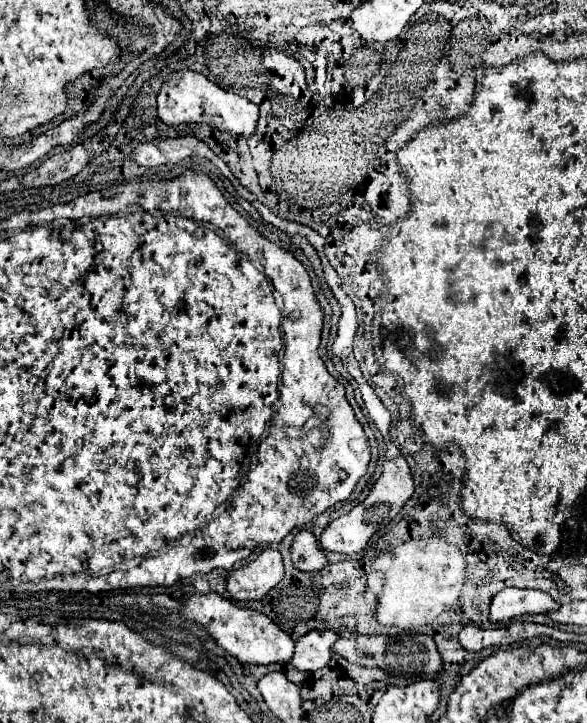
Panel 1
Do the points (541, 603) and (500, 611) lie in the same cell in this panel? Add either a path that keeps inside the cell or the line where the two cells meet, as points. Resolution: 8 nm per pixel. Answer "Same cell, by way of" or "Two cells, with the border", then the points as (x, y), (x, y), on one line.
Same cell, by way of (520, 606)

